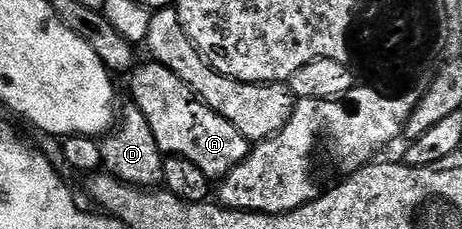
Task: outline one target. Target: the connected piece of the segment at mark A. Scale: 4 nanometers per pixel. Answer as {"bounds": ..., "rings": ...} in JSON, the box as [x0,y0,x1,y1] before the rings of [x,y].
{"bounds":[130,61,252,181],"rings":[[[153,61],[135,66],[130,79],[130,95],[133,106],[138,107],[148,117],[148,126],[152,128],[152,137],[156,137],[156,145],[160,145],[163,156],[179,155],[192,165],[196,165],[211,181],[221,181],[226,178],[240,161],[249,157],[252,144],[249,139],[232,125],[232,121],[224,121],[220,113],[208,109],[208,105],[200,102],[172,73],[172,69],[164,69],[164,65]]]}

